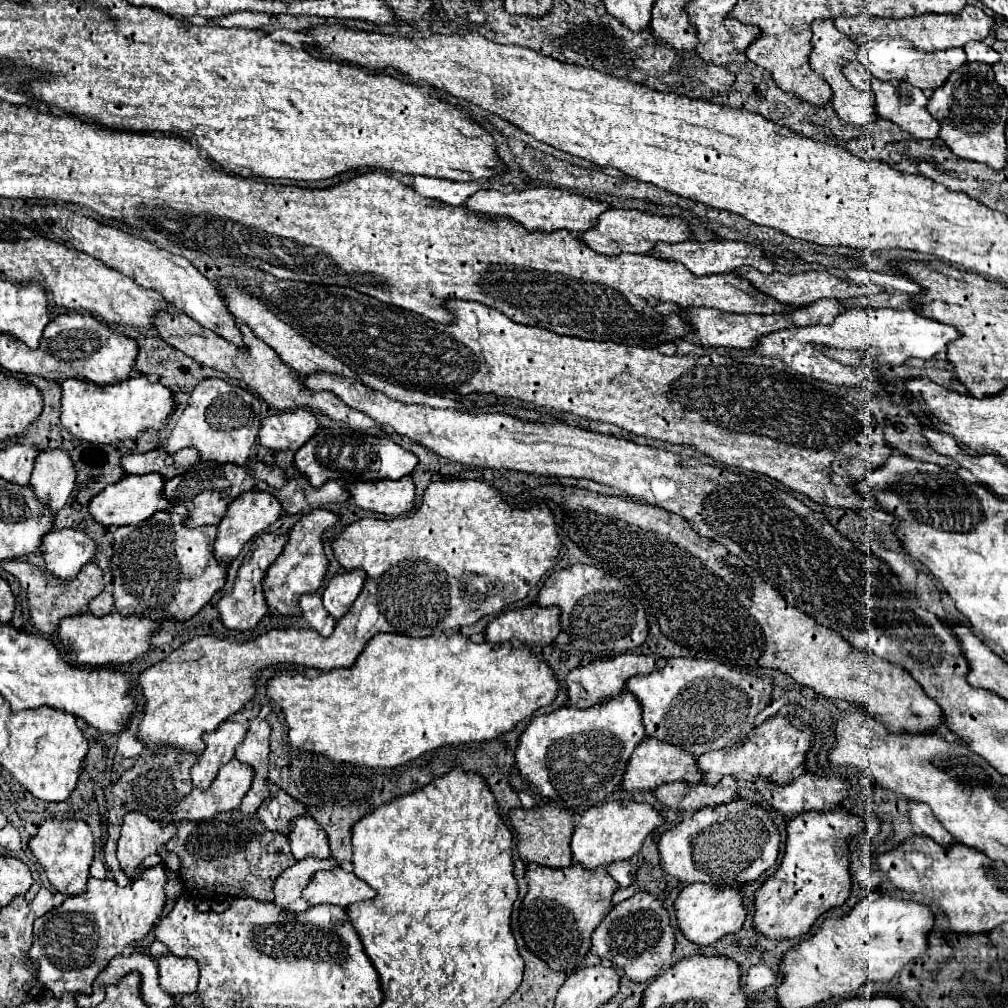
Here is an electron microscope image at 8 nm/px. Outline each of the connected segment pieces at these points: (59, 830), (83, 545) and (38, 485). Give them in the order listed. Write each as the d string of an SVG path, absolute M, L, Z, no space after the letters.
M47 819L39 823L37 835L29 841L31 853L37 857L49 883L63 895L79 895L87 887L89 867L93 861L93 833L85 821L79 819Z
M75 529L49 531L43 537L41 553L47 571L57 579L73 579L77 571L95 555L95 543Z
M43 451L37 457L31 487L41 503L57 515L75 487L75 469L65 451Z

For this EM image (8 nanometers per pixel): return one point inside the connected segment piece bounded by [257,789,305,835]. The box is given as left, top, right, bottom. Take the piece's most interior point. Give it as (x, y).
(275, 813)

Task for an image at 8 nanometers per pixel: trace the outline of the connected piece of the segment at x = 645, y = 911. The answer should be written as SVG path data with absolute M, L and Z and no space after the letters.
M635 893L633 897L613 905L603 923L593 931L591 953L599 959L611 961L627 979L645 983L659 975L659 971L671 965L671 953L675 947L675 935L669 923L669 913L663 903L649 893Z

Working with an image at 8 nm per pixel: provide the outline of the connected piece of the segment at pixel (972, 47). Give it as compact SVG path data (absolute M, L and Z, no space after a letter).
M985 41L967 43L967 45L965 45L965 53L967 53L967 61L969 61L969 63L979 61L979 63L993 65L1000 59L1000 55L991 49L991 45L985 43Z

